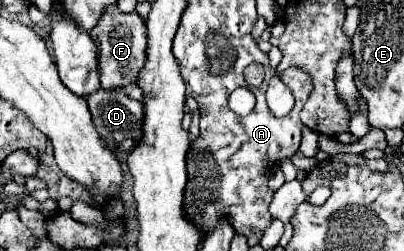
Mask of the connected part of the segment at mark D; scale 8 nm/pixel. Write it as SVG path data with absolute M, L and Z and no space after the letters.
M99 89L91 95L85 95L85 101L93 115L95 129L105 141L121 143L125 139L139 139L143 101L127 97L121 89Z

